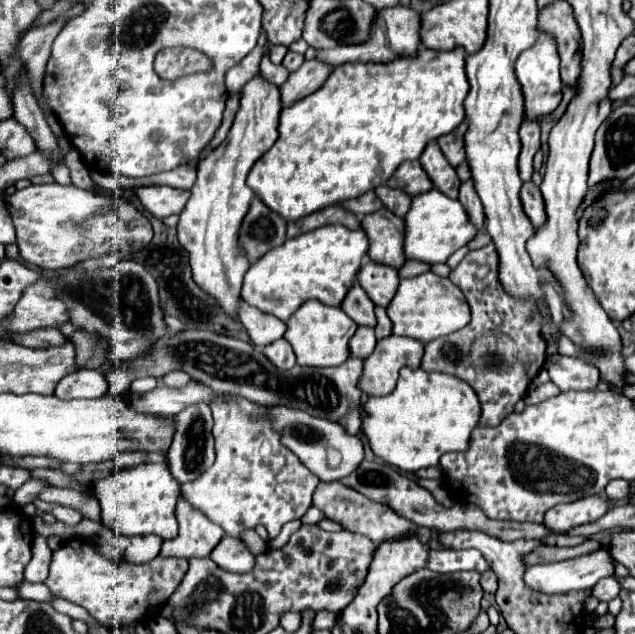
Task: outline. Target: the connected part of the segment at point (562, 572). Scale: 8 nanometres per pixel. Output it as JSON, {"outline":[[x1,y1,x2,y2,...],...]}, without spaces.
{"outline":[[608,548,594,550,576,558,536,564,526,574,526,584,546,594,592,588,598,580,614,574,614,558]]}

